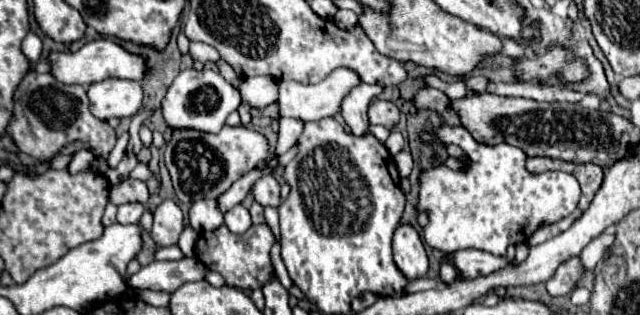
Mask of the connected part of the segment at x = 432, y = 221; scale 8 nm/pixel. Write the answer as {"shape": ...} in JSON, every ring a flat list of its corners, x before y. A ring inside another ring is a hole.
{"shape":[[441,123,433,129,435,135,443,143,455,143,465,145,465,153,471,159,471,167,467,173,451,171,445,165,437,165,431,169,423,169,419,175,419,201,417,201,417,213,427,213,429,223,423,229,425,241,429,247,439,251,457,251,457,249,481,249,489,251,497,257,505,257,505,251,509,245,521,245,525,243,541,225,553,225,575,211,581,187,577,185,577,179,563,171,545,171,539,175,533,175,525,169,525,153,513,145,481,145,477,143,463,127,451,127]]}

